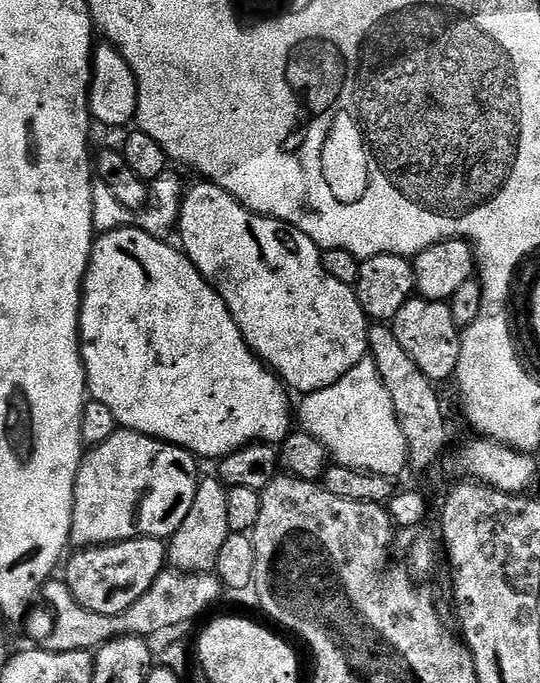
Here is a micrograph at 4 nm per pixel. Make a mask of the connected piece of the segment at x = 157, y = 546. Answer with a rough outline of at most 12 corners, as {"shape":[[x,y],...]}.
{"shape":[[152,536],[67,557],[79,604],[116,616],[166,568]]}

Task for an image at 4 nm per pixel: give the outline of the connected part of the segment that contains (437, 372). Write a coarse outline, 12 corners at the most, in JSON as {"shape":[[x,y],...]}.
{"shape":[[410,299],[390,321],[426,378],[455,377],[462,330],[447,302]]}

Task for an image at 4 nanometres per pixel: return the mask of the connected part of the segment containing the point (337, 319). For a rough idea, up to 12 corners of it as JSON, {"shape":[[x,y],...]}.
{"shape":[[191,185],[184,255],[293,393],[368,356],[322,250]]}

